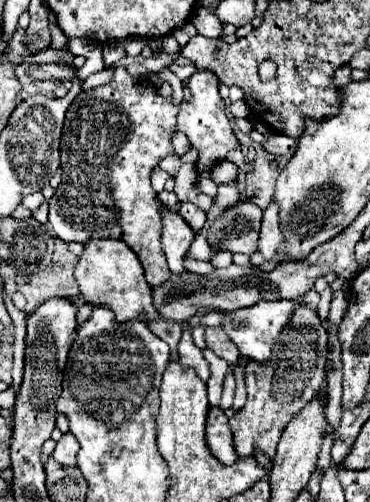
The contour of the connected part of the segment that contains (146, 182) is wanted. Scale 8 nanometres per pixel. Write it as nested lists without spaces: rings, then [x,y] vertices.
[[[116,67],[114,69],[114,77],[108,85],[102,85],[102,87],[96,87],[92,91],[82,91],[74,101],[72,105],[68,107],[66,111],[66,121],[64,121],[64,131],[62,131],[62,141],[60,141],[60,167],[62,167],[62,183],[60,187],[54,191],[52,199],[48,201],[50,203],[50,217],[48,217],[48,231],[54,235],[54,237],[60,237],[62,241],[76,241],[76,243],[88,243],[92,237],[94,239],[120,239],[124,241],[138,257],[140,257],[140,263],[144,267],[144,273],[146,273],[146,281],[148,285],[156,287],[160,285],[162,281],[166,281],[170,277],[170,269],[168,269],[168,263],[166,263],[166,257],[164,257],[164,251],[162,251],[162,245],[160,245],[160,235],[162,235],[162,227],[160,227],[160,211],[158,211],[158,205],[154,203],[154,189],[150,185],[150,173],[152,169],[158,165],[160,159],[168,157],[174,153],[174,147],[172,147],[172,133],[176,131],[176,115],[178,115],[178,105],[172,103],[172,99],[168,97],[162,97],[158,95],[158,89],[146,81],[146,79],[134,79],[128,75],[128,71],[124,67]]]

